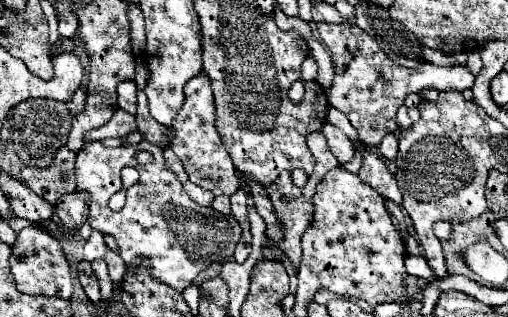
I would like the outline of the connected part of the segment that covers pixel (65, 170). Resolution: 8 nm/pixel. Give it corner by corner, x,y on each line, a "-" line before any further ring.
61,147
51,165
45,169
35,169
29,165
21,167
21,181
33,189
39,197
49,203
57,203
59,197
75,191
75,153

